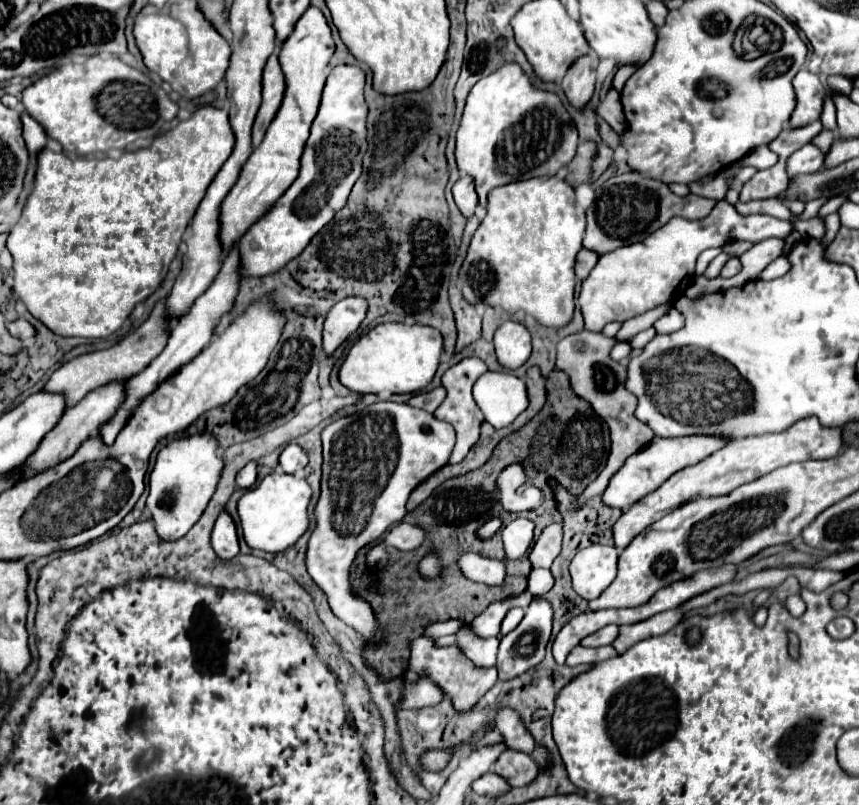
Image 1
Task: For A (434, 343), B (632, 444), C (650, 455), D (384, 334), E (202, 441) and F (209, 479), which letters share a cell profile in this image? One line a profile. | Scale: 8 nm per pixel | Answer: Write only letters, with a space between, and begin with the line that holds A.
A D
B
C
E F

